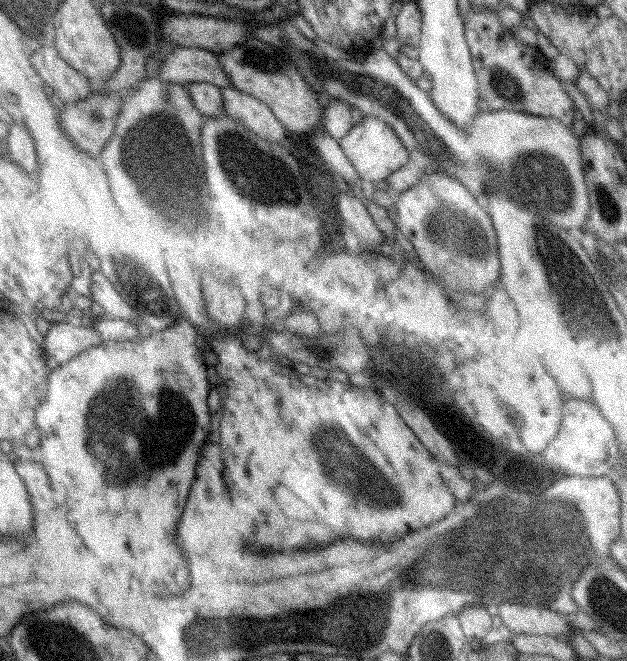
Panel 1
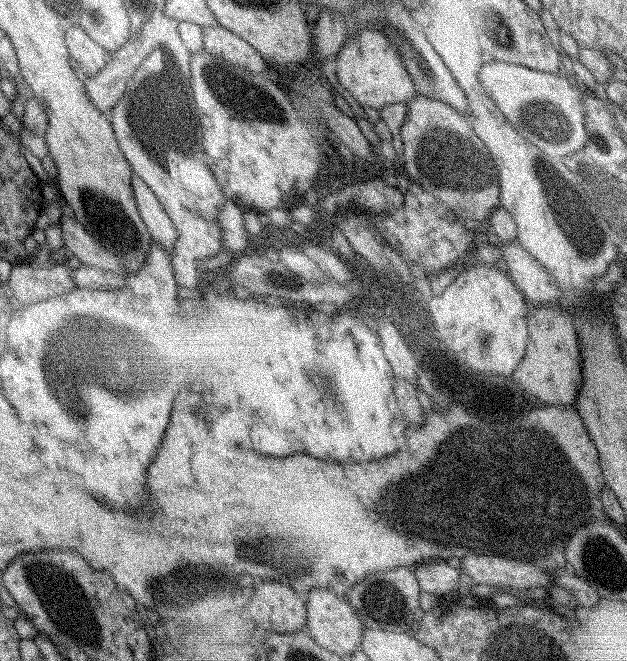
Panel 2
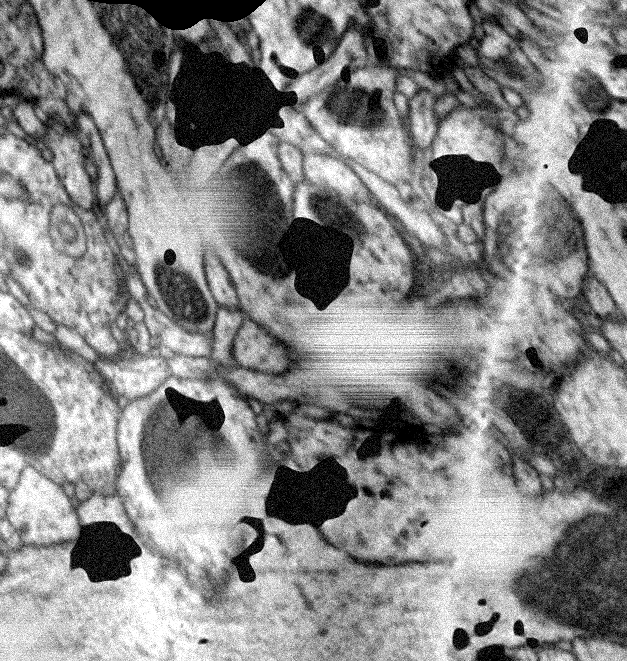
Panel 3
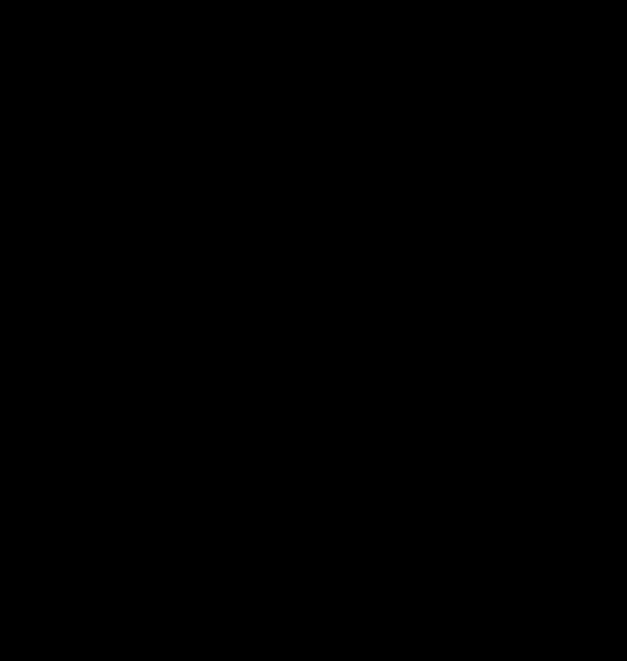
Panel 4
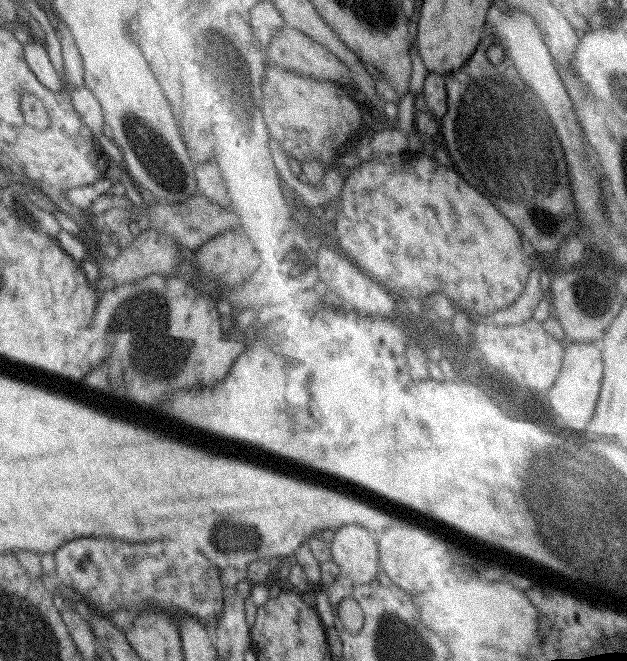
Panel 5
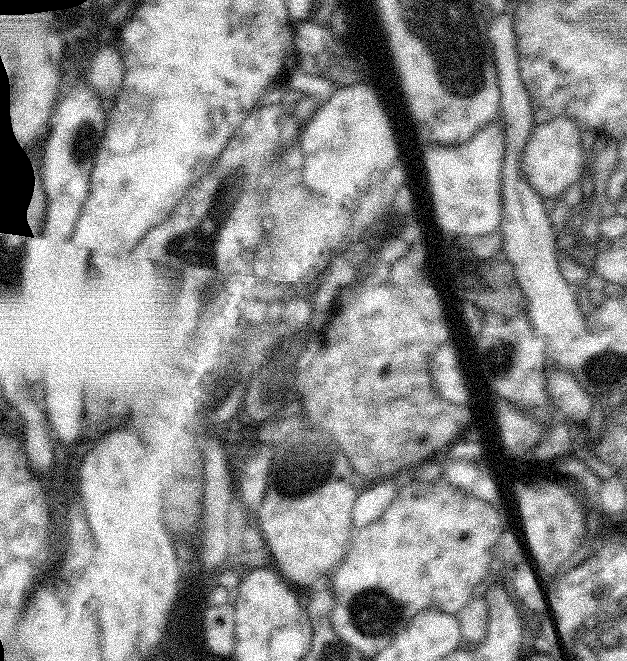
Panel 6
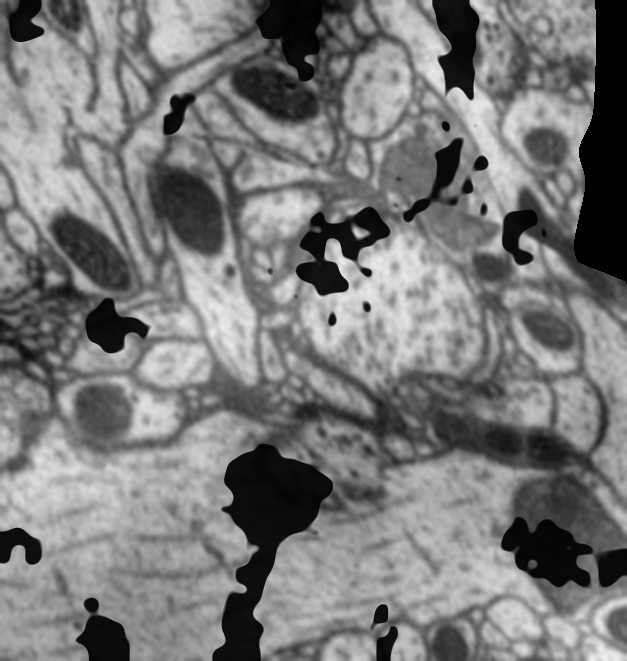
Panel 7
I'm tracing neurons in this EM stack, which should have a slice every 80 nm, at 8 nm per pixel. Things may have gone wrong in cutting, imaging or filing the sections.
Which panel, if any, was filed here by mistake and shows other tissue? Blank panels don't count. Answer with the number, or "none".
6

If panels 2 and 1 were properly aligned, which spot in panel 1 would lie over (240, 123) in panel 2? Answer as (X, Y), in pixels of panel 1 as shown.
(254, 205)

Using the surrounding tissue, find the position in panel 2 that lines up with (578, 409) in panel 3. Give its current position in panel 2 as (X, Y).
(456, 315)

